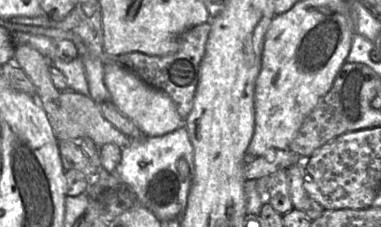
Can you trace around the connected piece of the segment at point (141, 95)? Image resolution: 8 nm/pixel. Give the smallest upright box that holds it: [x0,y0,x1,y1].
[104,61,185,136]

